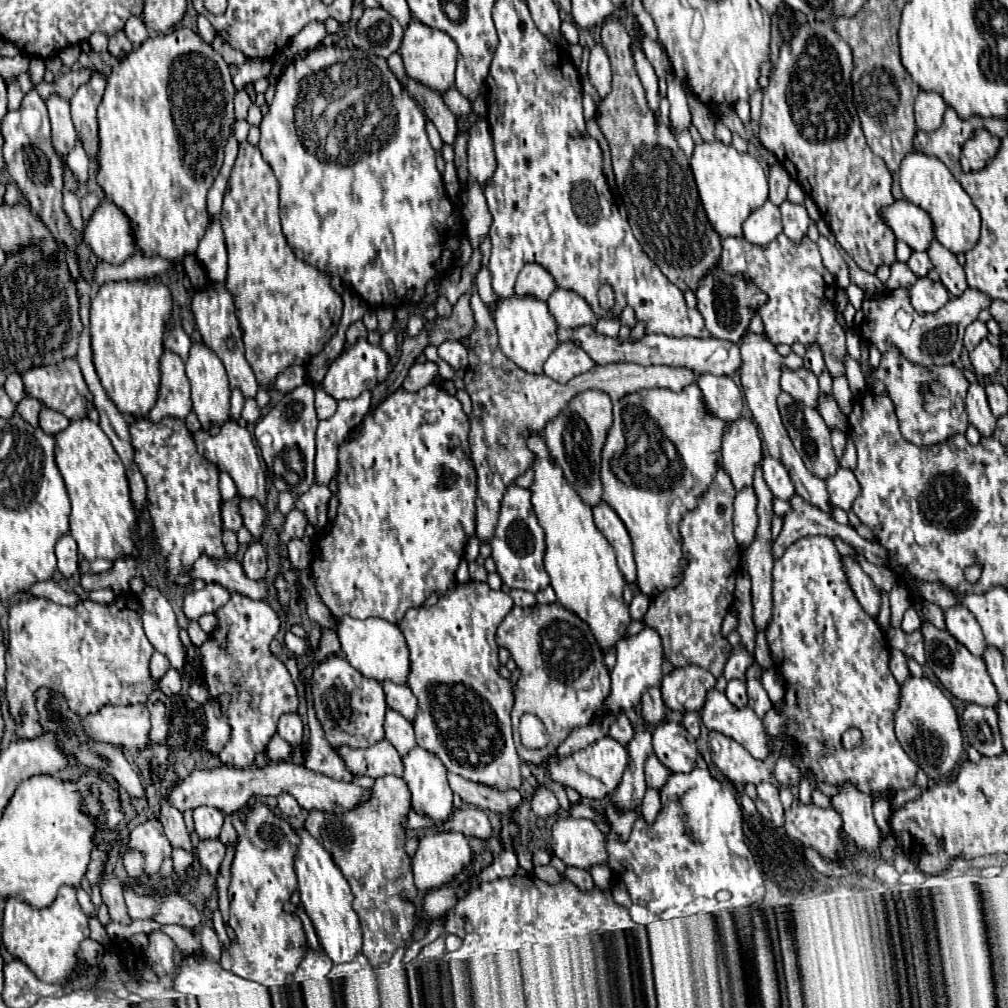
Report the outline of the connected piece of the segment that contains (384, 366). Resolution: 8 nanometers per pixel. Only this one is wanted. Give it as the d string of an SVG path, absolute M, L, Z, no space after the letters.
M362 338L354 346L350 346L346 352L342 352L338 360L330 364L328 374L322 380L322 388L326 388L326 392L330 392L330 396L334 396L336 400L358 398L364 390L374 390L378 384L382 384L388 378L388 374L390 374L390 358L386 350Z

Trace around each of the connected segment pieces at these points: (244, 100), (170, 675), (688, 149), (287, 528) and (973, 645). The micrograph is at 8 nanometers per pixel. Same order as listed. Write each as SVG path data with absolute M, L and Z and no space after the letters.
M245 89L238 90L234 99L234 114L236 120L246 120L250 108L250 98Z
M170 668L170 670L164 674L164 678L160 678L160 680L156 682L156 688L158 688L160 692L164 692L166 696L176 696L176 694L180 694L180 674L178 674L174 668Z
M688 131L680 132L676 135L676 139L679 147L682 149L684 154L690 158L694 149L694 141Z
M298 508L290 510L290 512L286 514L286 518L284 518L282 530L278 532L280 544L286 546L286 542L290 542L292 538L302 538L306 524L308 524L308 520L306 520L306 516L304 516L302 510L298 510Z
M956 604L944 610L944 618L946 618L946 630L960 644L964 644L974 656L982 656L986 642L982 636L982 628L978 628L978 622L974 620L974 616L970 616L970 610Z

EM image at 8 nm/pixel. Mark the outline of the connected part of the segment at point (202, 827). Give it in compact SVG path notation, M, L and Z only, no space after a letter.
M210 806L194 808L194 828L202 840L216 838L222 830L222 822L224 822L224 814L218 808L210 808Z

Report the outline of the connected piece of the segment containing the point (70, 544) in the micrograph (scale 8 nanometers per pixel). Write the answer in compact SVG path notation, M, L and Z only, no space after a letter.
M62 536L56 544L56 558L58 558L58 572L64 578L72 578L78 570L78 552L76 540L72 536Z

